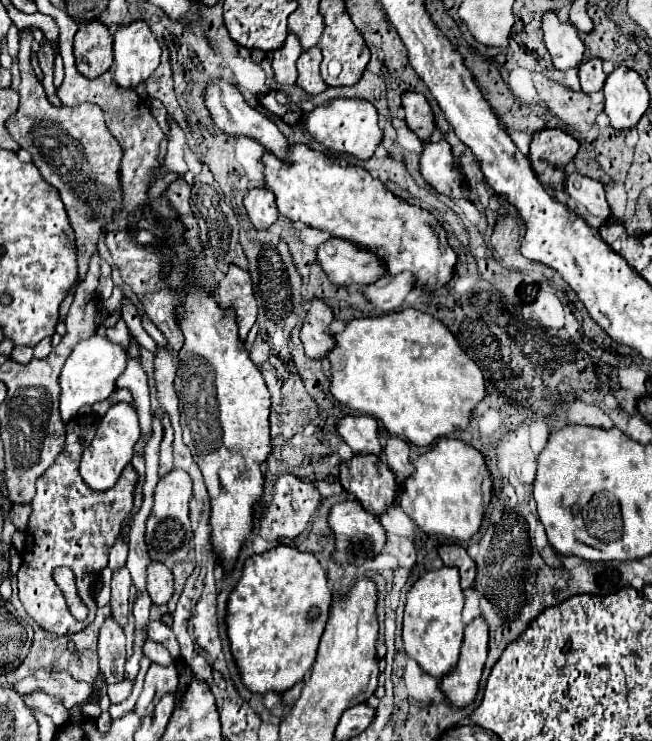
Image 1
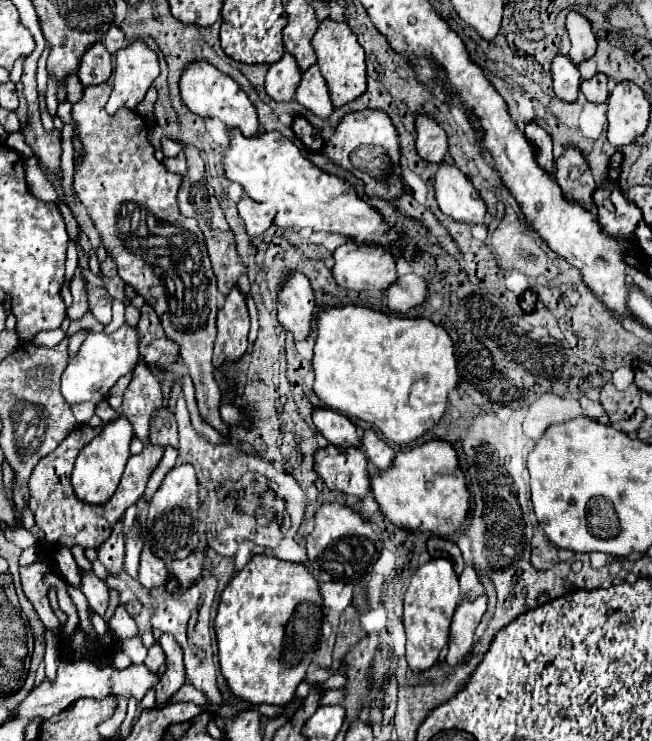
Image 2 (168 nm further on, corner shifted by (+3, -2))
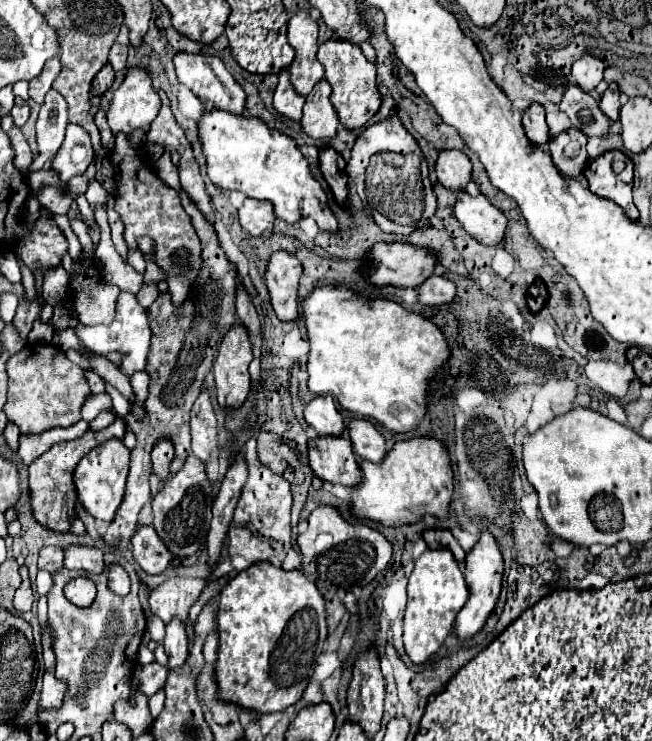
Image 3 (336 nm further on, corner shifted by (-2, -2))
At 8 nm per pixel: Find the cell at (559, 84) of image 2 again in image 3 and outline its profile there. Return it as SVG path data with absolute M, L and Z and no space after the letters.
M578 87L566 89L564 99L560 103L560 111L566 113L570 123L586 137L604 139L610 133L610 119L600 111L598 103L584 91L578 91Z

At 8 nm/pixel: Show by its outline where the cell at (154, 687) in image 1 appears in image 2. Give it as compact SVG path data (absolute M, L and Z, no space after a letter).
M155 643L155 645L149 649L149 655L147 655L147 659L145 659L145 667L147 667L149 671L157 673L157 671L159 671L159 667L162 665L163 649L161 649L161 645L159 645L159 643Z

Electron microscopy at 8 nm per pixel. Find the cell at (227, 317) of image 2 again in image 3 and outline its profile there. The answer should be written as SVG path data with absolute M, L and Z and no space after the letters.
M234 325L222 339L214 363L216 391L220 407L238 409L250 393L248 365L252 361L252 347L246 327Z

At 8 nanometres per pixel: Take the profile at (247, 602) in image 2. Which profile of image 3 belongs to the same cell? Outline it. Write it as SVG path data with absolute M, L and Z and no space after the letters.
M258 561L246 571L240 571L222 587L218 597L218 657L214 667L218 701L234 703L258 713L288 709L302 697L314 671L314 653L320 641L320 623L326 619L324 597L298 569L284 571L282 567L274 567L270 561Z

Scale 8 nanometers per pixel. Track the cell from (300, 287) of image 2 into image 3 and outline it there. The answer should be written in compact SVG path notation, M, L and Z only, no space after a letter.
M276 251L266 265L266 287L270 303L280 321L298 317L298 281L302 277L300 261L288 251Z

